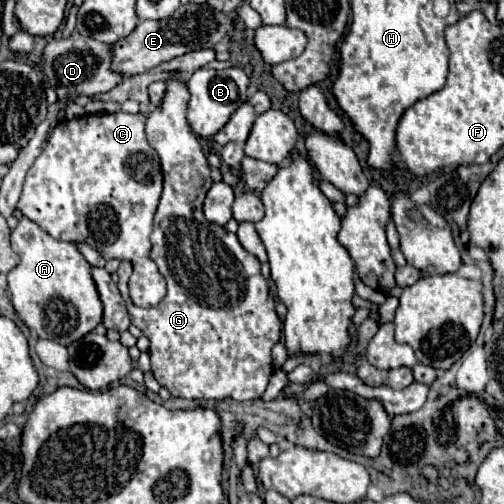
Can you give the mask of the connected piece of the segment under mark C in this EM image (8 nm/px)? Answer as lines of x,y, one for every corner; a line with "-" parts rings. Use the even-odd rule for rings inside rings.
86,114
74,120
62,120
52,130
44,152
36,158
34,166
26,174
18,210
36,222
44,232
64,242
86,242
96,248
106,260
130,260
133,271
129,278
129,294
132,302
142,308
156,306
166,290
164,278
156,270
150,258
150,234
156,206
162,196
162,166
156,150
148,144
144,114

